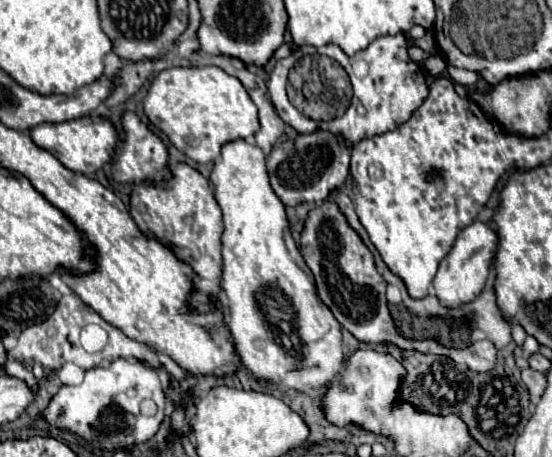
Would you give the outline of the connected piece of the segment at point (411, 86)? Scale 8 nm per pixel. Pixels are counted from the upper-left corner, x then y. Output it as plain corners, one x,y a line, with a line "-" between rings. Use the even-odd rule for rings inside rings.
403,34
377,38
375,42
369,44
369,48
365,48
365,50
353,54
353,56
347,56
339,46
329,44
327,54
331,54
331,58
335,58
347,70
347,74
351,74
351,84
353,84
353,90
355,90
355,98
351,100
347,114
343,114
339,118
329,122
314,121
311,118
303,118
303,114
299,114
299,110
295,110
295,106
291,106
287,92
285,92
285,86
287,86
291,66
294,66
299,60
299,56
303,55
300,49
294,51
285,60
277,60
277,64
271,72
271,78
267,82
269,96
271,96
271,102
277,110
277,114
301,134
311,134
315,130
331,130
331,134
339,134
347,142
347,146
353,146
363,138
371,138
371,136
395,130
399,124
407,122
411,118
411,114
427,98
429,90
427,90
427,82
425,82
425,72
419,64
415,64
409,58
407,42
405,42
-
359,104
365,108
363,116
357,114

